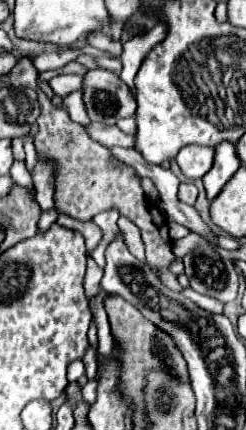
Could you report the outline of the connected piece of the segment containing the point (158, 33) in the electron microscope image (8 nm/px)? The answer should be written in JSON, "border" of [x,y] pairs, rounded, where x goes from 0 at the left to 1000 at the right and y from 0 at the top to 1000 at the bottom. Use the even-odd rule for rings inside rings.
{"border":[[[654,51],[630,65],[614,65],[606,74],[573,79],[565,88],[533,88],[500,102],[500,130],[492,130],[500,167],[484,177],[533,209],[541,209],[541,181],[549,181],[573,144],[589,140],[598,121],[614,121],[606,112],[622,112],[638,98],[671,93],[671,84],[679,84],[679,60]]]}

